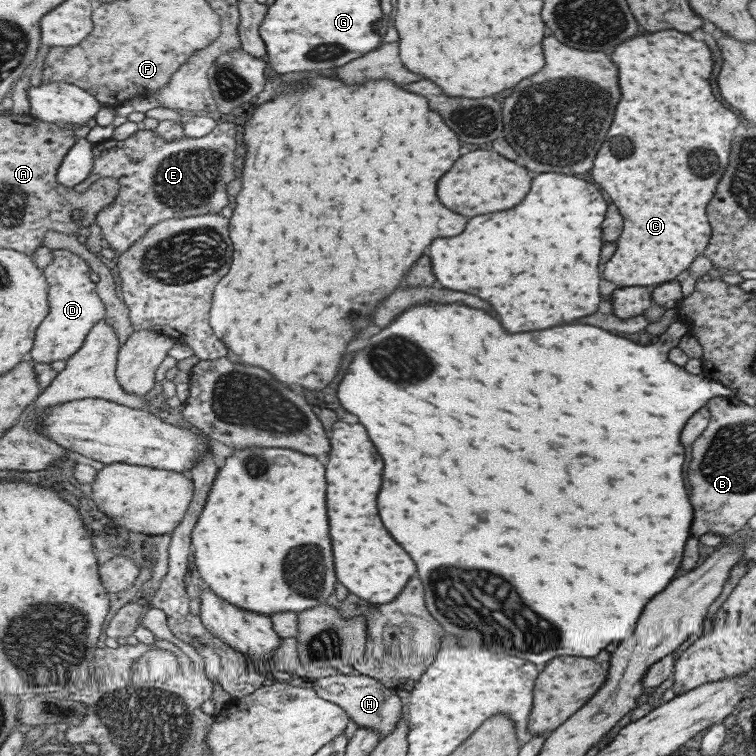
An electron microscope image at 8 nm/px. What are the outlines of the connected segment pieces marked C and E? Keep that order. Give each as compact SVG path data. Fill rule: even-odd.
M661 30L655 34L647 34L647 36L637 36L631 38L627 42L621 42L615 52L611 54L611 58L615 58L615 64L619 66L619 86L623 86L623 98L619 100L619 110L615 110L615 118L611 122L611 128L605 136L605 142L599 148L599 158L595 158L595 166L591 169L591 180L599 186L603 186L603 192L615 200L613 206L619 210L619 214L623 214L623 234L617 238L617 252L607 260L607 264L603 266L603 278L611 284L615 284L615 288L625 288L625 286L659 286L663 282L671 282L681 278L681 272L689 268L689 264L703 254L703 250L707 247L711 237L711 227L705 216L705 206L711 200L715 186L729 162L729 148L731 148L731 140L733 140L733 132L739 124L737 116L733 112L729 112L727 108L723 108L723 104L713 96L711 90L711 72L713 72L713 58L709 48L703 42L697 42L693 38L689 38L687 34L675 32L675 30Z
M232 118L220 121L215 130L203 138L185 136L174 141L163 138L153 129L140 127L127 139L111 139L97 146L93 173L75 189L82 193L103 178L119 180L118 198L97 214L97 224L110 248L120 254L144 238L150 228L160 222L219 214L231 204L227 186L237 180L237 136L239 126Z

